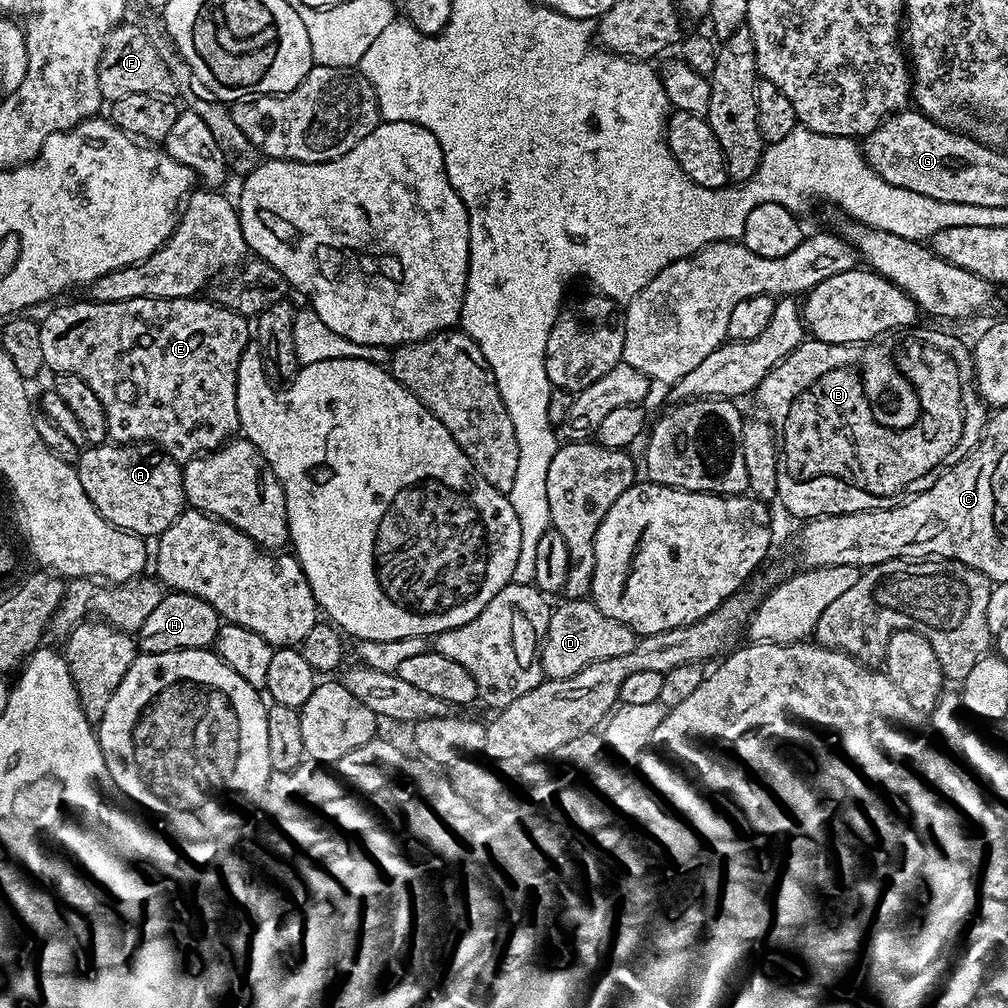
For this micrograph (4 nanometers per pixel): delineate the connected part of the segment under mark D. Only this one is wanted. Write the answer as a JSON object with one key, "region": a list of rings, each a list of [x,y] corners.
{"region":[[[591,599],[564,600],[552,608],[552,617],[540,646],[542,670],[549,680],[565,680],[590,666],[590,662],[618,658],[634,650],[637,639],[637,633],[630,626],[606,618]]]}

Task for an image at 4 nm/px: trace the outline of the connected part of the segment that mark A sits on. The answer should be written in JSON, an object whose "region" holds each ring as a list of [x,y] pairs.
{"region":[[[94,444],[81,451],[74,467],[98,514],[136,536],[160,537],[186,508],[181,465],[155,444]]]}

